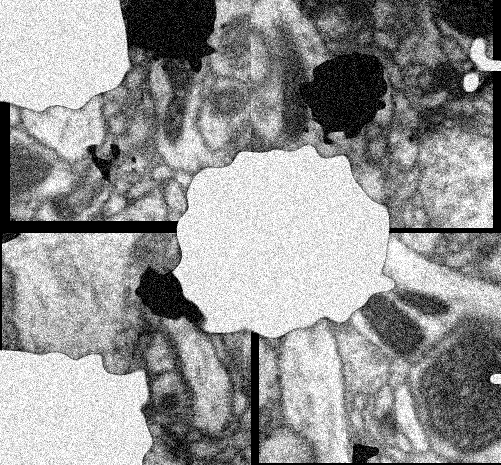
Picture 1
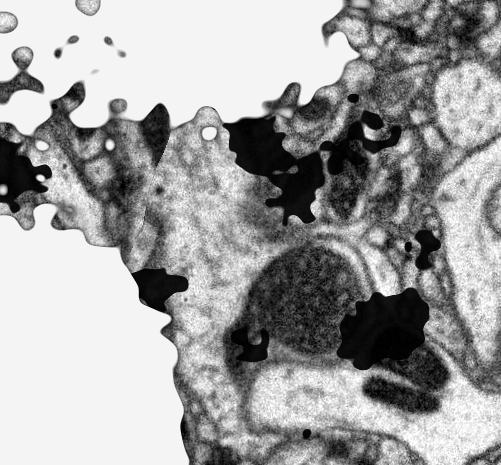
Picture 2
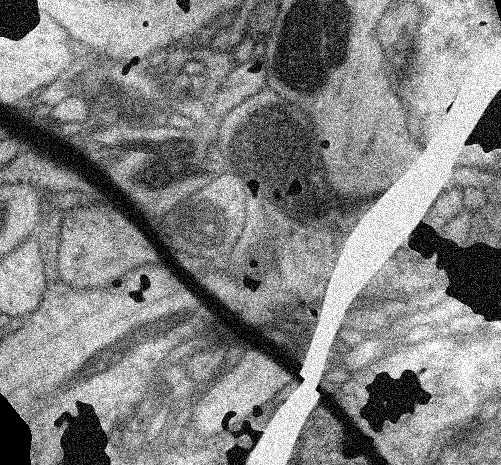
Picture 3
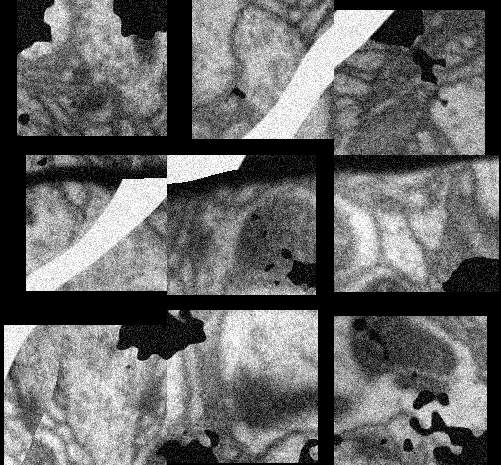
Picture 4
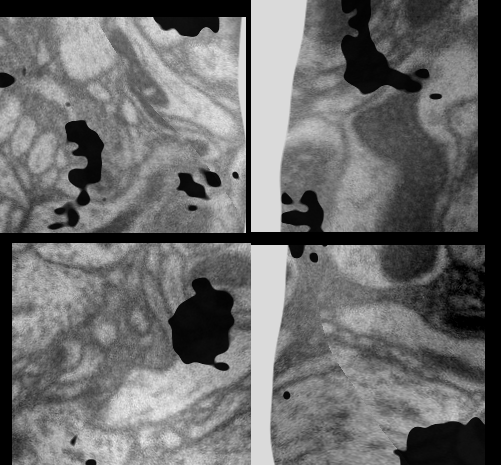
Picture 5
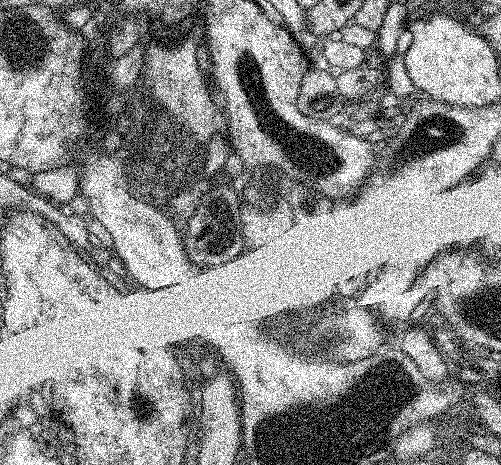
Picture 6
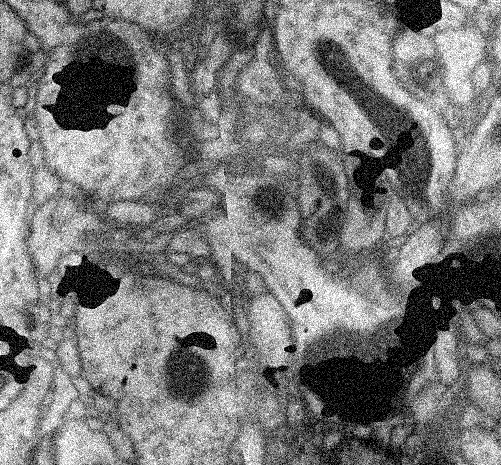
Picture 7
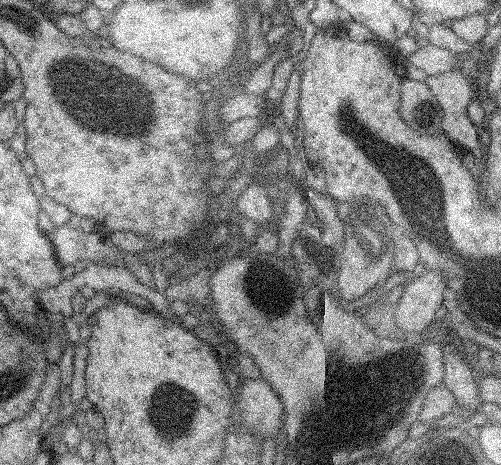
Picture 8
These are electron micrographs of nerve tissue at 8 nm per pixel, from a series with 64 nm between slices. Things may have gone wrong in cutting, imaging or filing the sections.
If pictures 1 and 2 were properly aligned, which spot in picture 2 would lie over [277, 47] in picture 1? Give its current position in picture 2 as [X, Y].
[258, 413]

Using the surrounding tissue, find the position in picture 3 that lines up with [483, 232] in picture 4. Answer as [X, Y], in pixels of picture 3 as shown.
[208, 11]

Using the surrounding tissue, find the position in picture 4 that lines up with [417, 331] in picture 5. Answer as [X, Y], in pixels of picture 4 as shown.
[167, 422]

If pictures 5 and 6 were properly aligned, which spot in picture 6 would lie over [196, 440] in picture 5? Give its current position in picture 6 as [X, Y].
[67, 233]

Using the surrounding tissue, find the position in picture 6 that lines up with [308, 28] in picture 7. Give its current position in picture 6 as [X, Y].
[242, 43]

